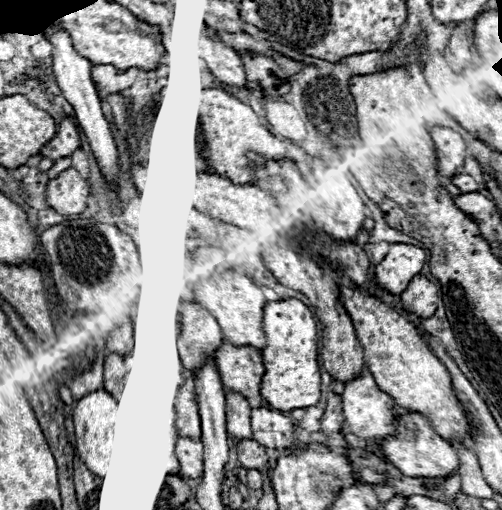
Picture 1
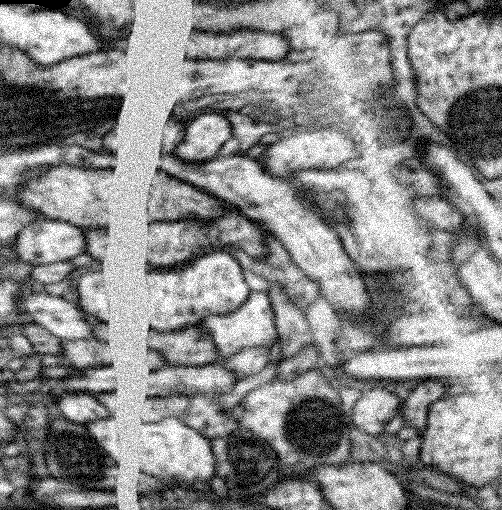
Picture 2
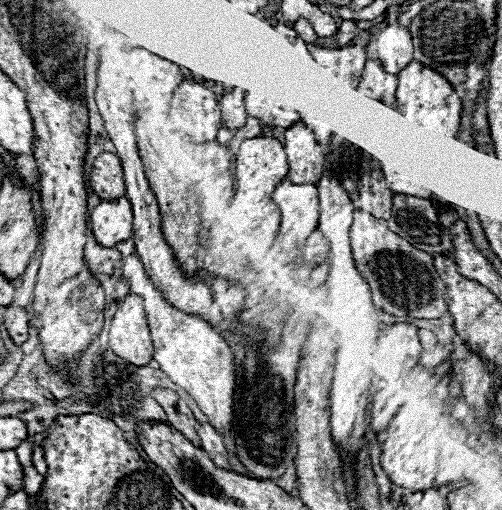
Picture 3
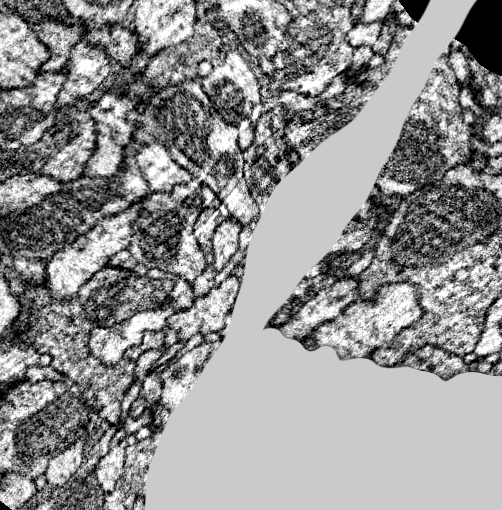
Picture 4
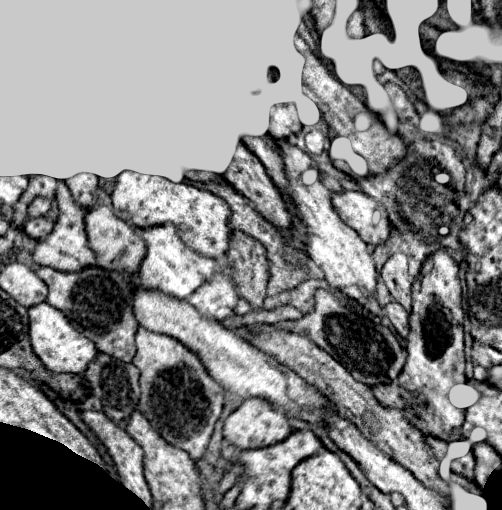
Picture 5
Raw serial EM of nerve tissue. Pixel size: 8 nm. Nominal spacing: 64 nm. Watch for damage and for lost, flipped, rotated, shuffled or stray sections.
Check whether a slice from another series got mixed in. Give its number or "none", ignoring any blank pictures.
4

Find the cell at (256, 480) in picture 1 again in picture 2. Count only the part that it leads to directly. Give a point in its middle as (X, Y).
(21, 344)

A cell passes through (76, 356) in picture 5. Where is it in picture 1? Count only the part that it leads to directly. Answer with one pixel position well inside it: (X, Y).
(101, 434)

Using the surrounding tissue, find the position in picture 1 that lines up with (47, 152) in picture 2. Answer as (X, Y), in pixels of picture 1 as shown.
(461, 376)

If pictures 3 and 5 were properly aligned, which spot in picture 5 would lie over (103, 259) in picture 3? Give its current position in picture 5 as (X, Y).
(310, 138)

